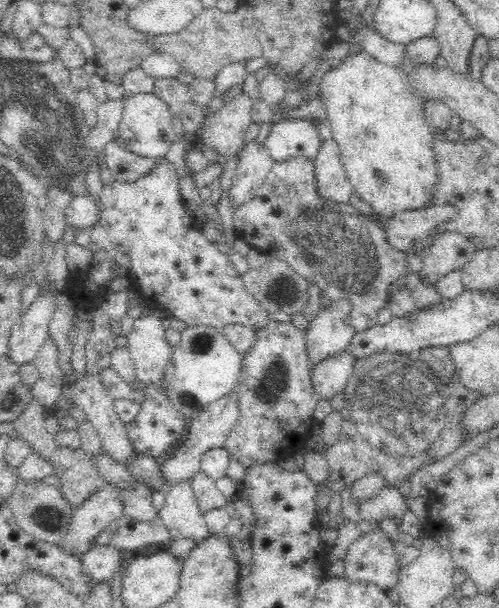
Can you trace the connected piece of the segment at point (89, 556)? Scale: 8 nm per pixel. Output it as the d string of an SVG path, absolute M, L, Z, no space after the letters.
M94 544L80 557L84 574L95 584L110 579L123 556L124 553L113 545Z

